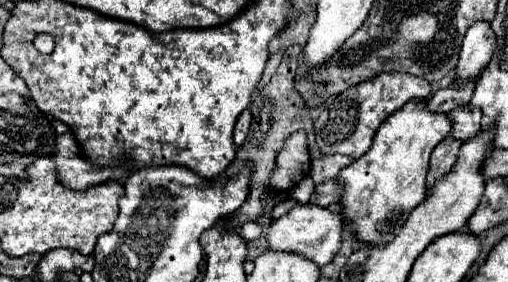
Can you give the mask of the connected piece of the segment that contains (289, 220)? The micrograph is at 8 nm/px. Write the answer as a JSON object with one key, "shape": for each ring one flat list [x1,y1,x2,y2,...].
{"shape":[[295,204,287,214,275,220,267,230,267,242,271,250,287,250,287,252,301,252,309,260,317,262,319,266,331,262,341,248,343,236,343,218,339,212,331,208,323,208,319,204]]}

